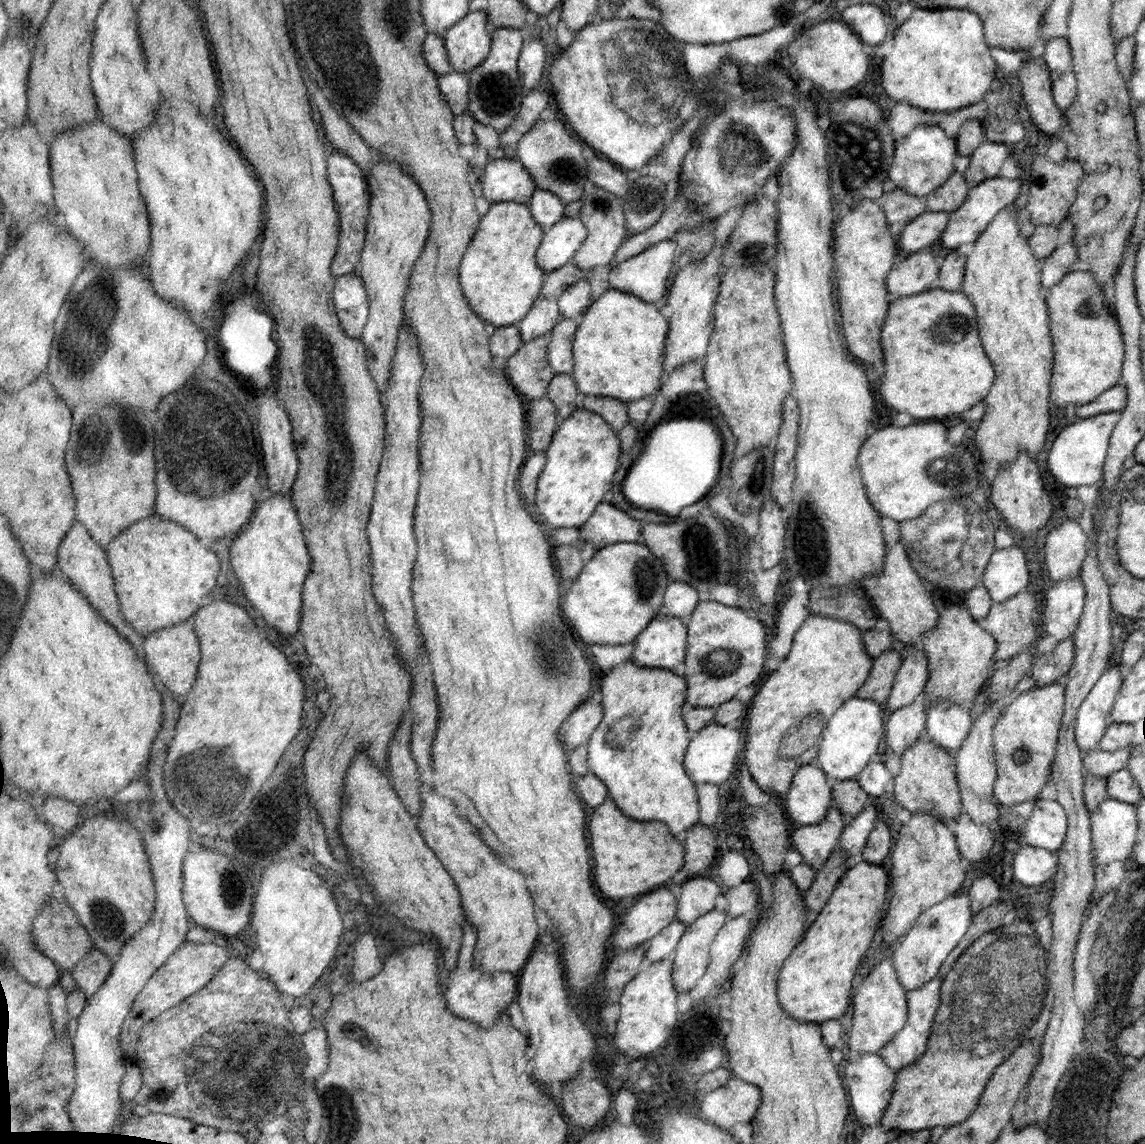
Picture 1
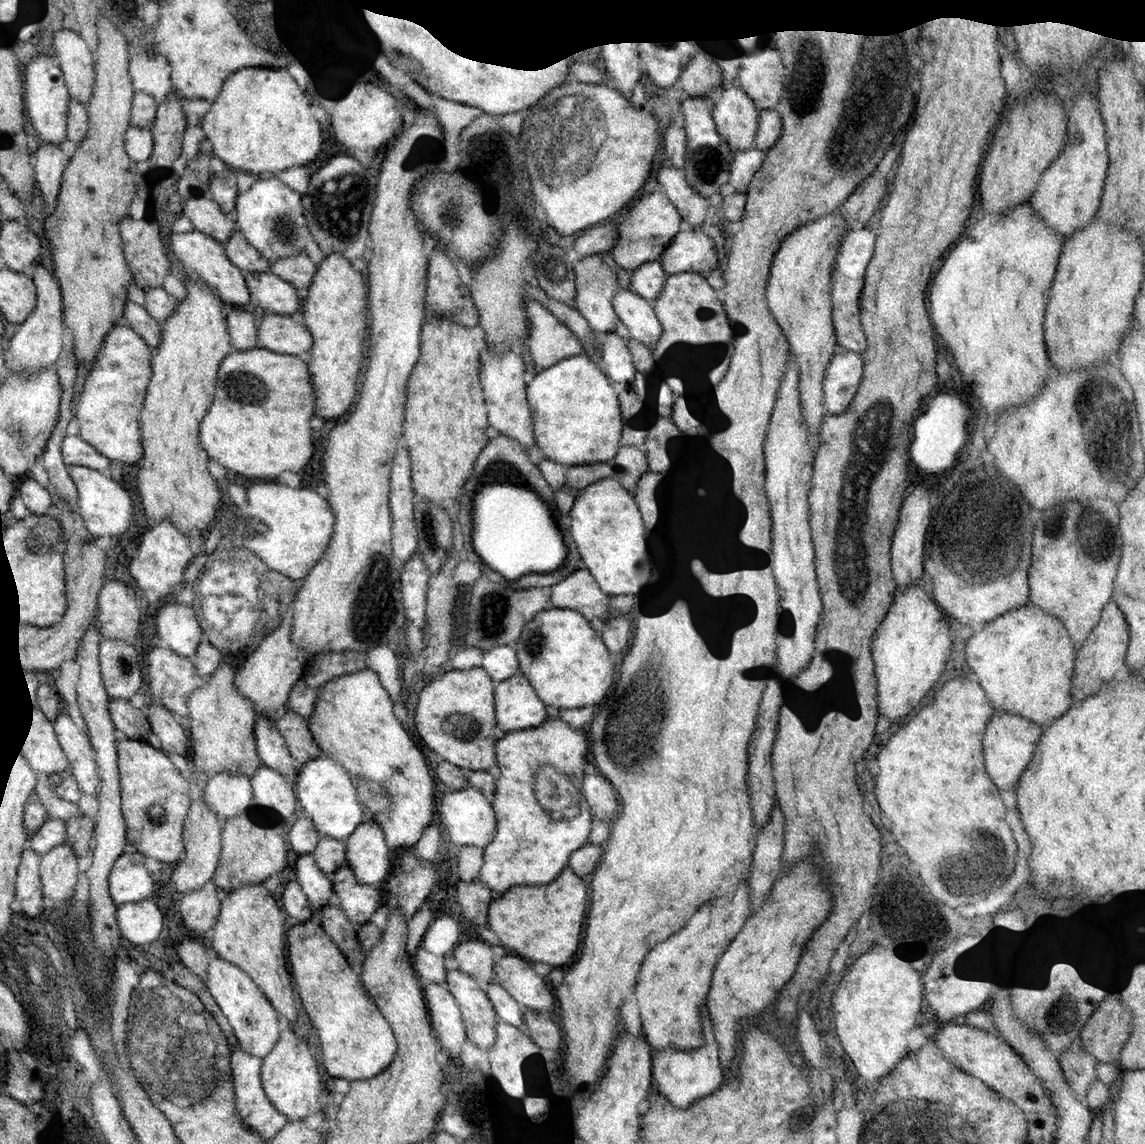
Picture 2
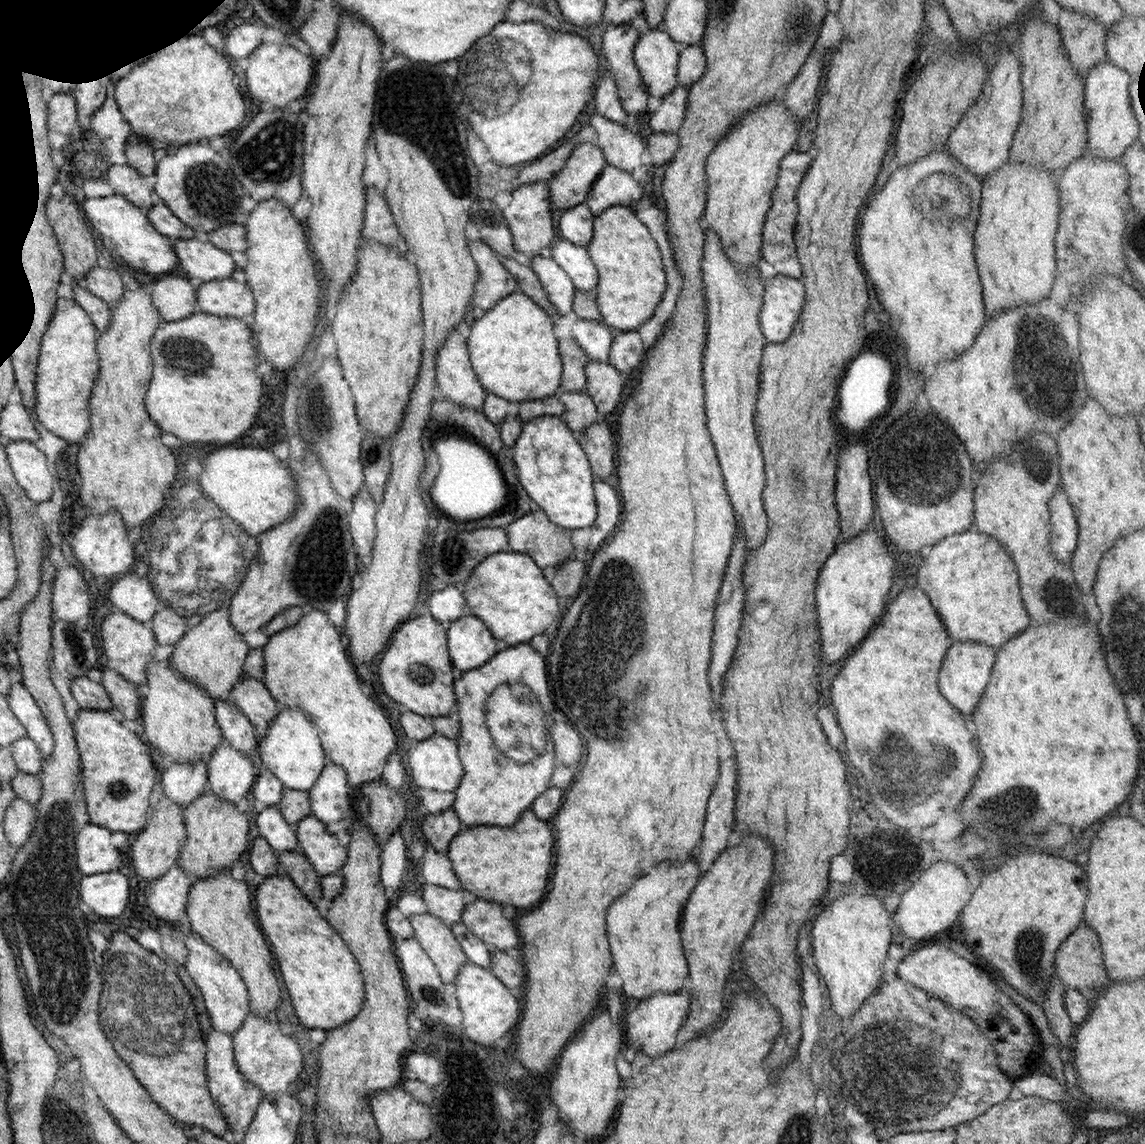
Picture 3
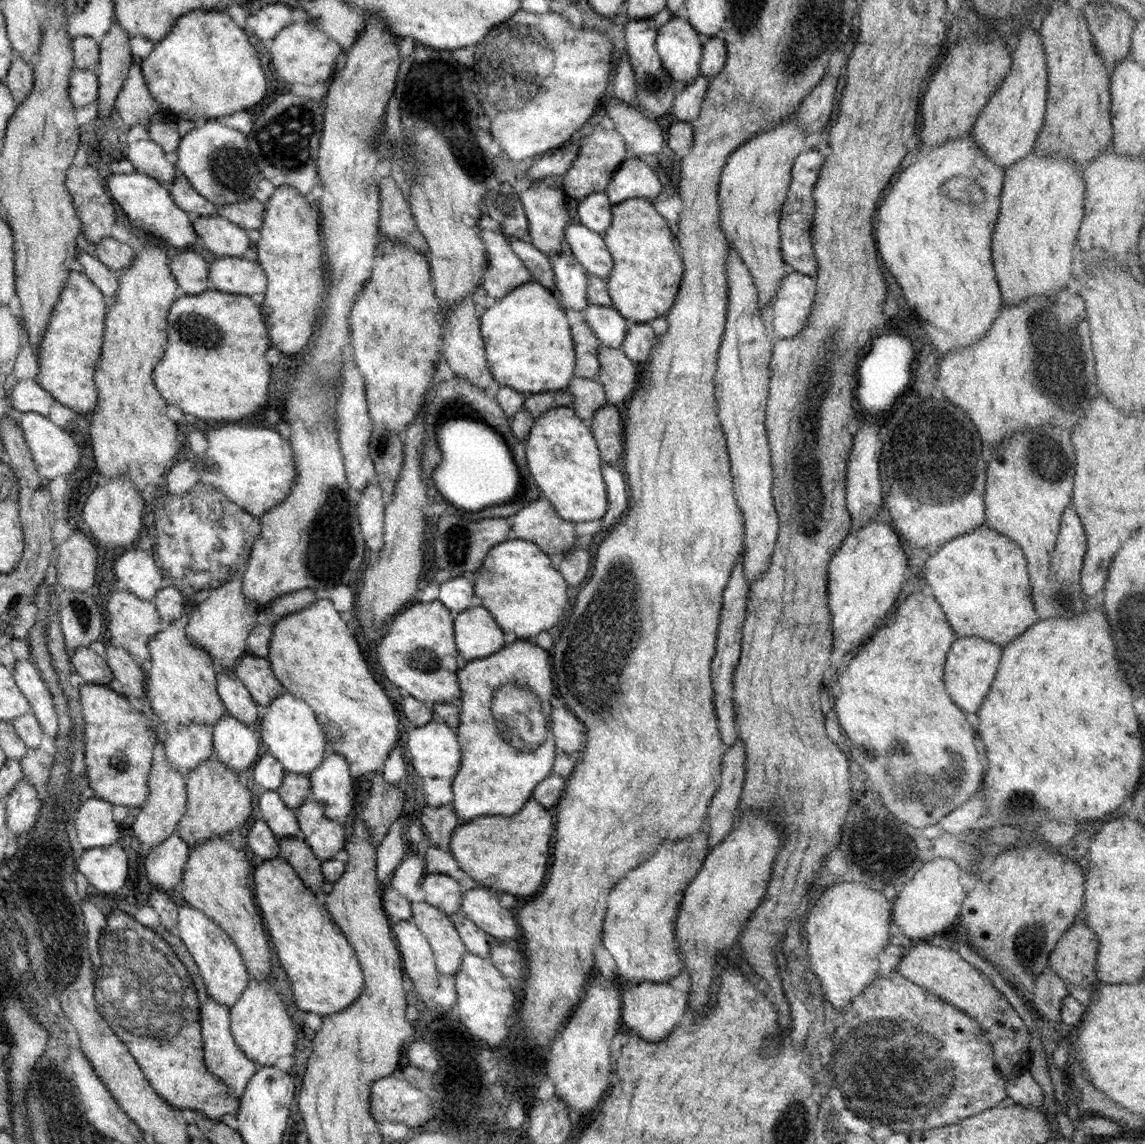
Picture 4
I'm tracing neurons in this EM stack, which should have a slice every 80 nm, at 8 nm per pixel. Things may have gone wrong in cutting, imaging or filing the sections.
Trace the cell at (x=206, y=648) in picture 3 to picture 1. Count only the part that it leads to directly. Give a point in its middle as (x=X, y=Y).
(x=896, y=591)

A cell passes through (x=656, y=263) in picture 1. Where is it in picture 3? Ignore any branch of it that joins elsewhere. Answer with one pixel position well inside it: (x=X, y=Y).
(x=495, y=282)

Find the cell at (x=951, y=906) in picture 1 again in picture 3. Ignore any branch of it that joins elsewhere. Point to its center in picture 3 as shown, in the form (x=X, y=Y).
(x=227, y=999)

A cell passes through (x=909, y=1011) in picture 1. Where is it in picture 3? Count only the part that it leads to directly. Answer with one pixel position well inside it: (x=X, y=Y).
(x=239, y=1101)

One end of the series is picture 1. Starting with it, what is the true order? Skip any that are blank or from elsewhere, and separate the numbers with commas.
1, 2, 4, 3

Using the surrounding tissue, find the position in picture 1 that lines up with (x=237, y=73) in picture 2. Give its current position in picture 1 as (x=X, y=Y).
(x=965, y=15)

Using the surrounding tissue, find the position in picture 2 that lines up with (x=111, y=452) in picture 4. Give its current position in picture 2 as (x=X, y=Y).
(x=156, y=507)

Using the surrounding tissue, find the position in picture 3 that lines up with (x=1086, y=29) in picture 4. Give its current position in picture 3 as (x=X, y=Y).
(x=1062, y=24)

